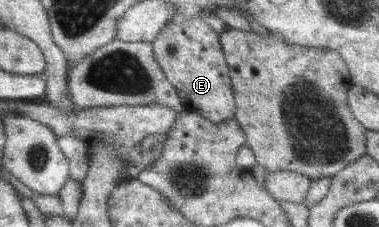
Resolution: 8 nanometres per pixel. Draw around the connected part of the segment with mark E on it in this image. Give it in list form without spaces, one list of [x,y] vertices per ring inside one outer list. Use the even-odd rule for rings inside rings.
[[[201,16],[168,23],[151,43],[156,62],[189,111],[214,124],[234,119],[234,93],[219,34]]]

